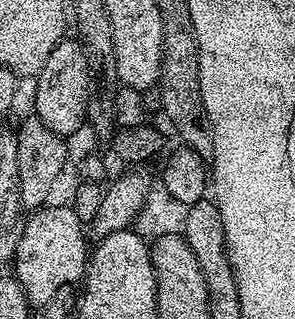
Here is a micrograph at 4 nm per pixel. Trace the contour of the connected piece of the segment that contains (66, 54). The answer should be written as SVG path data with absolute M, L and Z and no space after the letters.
M64 39L53 47L53 55L45 59L45 67L34 78L35 109L34 116L49 127L61 138L70 138L70 133L75 133L79 128L84 128L87 119L87 104L93 96L93 74L89 63L85 59L85 51L78 40Z

